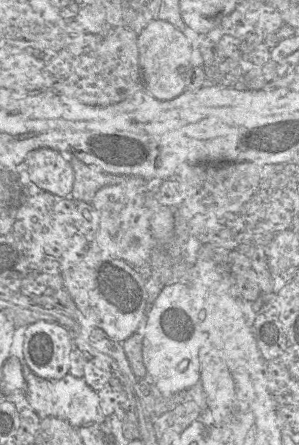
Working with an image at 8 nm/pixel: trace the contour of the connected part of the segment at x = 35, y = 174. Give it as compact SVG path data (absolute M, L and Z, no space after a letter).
M38 148L29 153L24 165L29 180L41 190L60 198L70 196L74 171L63 154L51 148Z

